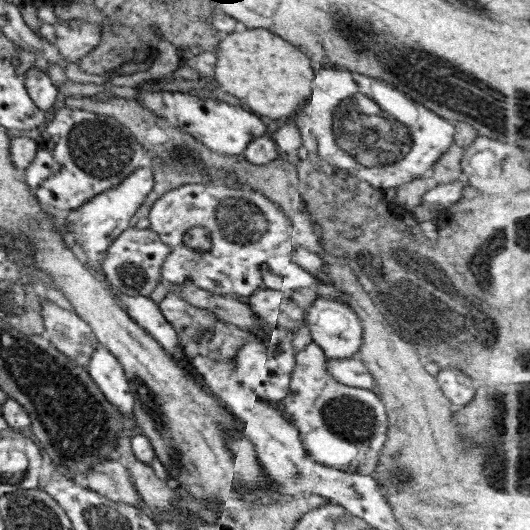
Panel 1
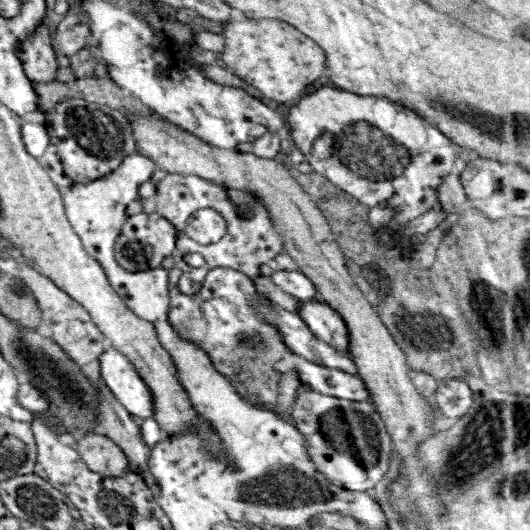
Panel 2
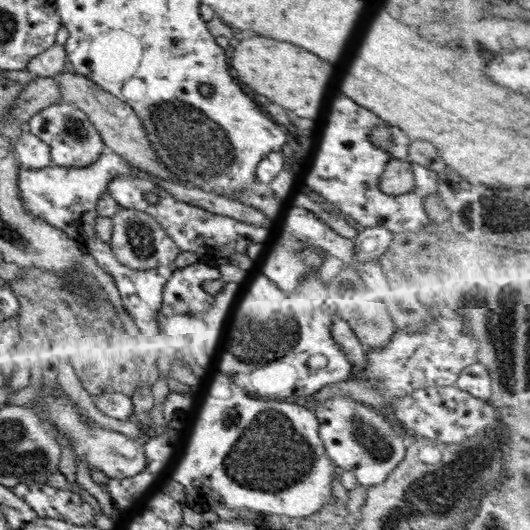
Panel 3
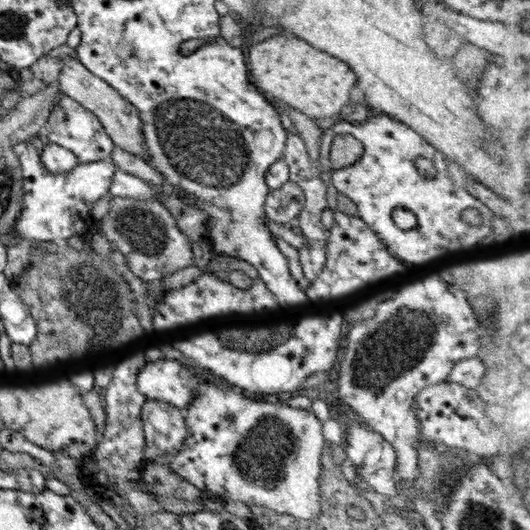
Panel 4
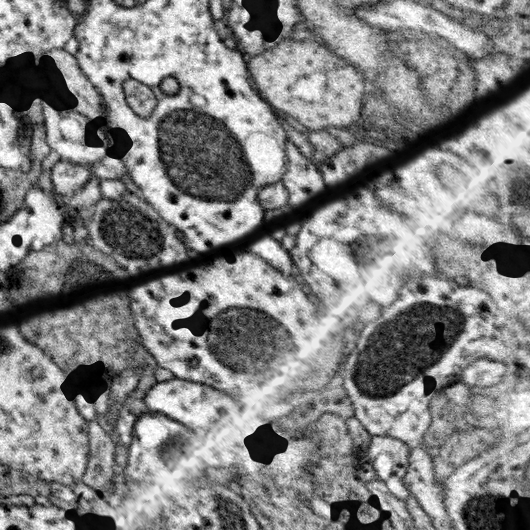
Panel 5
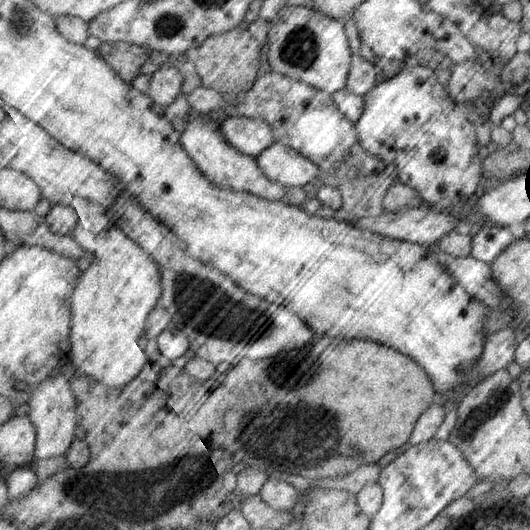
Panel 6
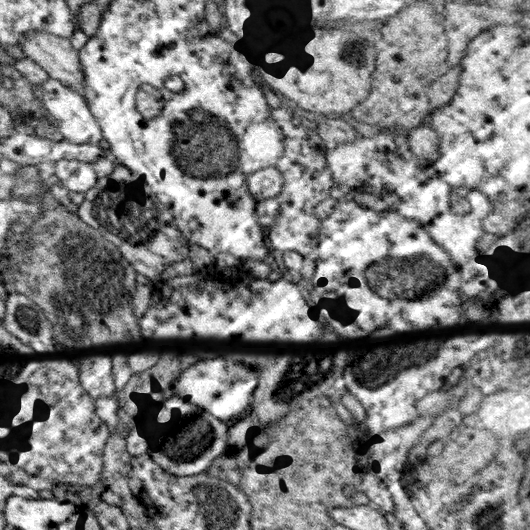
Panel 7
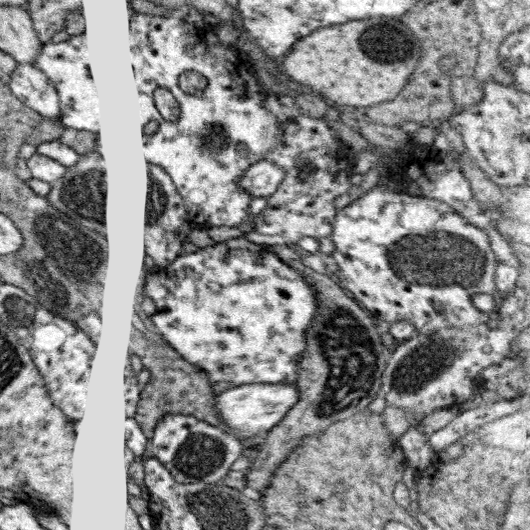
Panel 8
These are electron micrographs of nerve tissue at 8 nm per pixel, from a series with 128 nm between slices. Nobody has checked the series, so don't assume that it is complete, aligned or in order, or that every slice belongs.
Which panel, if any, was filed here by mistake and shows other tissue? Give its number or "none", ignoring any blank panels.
6

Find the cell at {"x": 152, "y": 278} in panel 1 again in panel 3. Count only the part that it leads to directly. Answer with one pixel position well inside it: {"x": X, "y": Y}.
{"x": 139, "y": 242}

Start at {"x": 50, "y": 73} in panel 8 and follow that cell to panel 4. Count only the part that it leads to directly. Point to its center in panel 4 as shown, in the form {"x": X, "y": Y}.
{"x": 206, "y": 128}

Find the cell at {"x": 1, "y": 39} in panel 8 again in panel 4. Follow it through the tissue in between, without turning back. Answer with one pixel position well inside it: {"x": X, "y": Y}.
{"x": 121, "y": 119}

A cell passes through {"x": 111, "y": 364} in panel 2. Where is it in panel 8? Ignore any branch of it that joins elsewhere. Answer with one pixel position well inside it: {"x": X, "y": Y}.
{"x": 255, "y": 409}

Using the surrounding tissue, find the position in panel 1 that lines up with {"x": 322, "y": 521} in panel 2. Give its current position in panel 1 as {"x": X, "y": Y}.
{"x": 325, "y": 506}

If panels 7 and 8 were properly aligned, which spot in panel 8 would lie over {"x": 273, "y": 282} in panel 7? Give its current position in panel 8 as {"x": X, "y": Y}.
{"x": 287, "y": 264}

